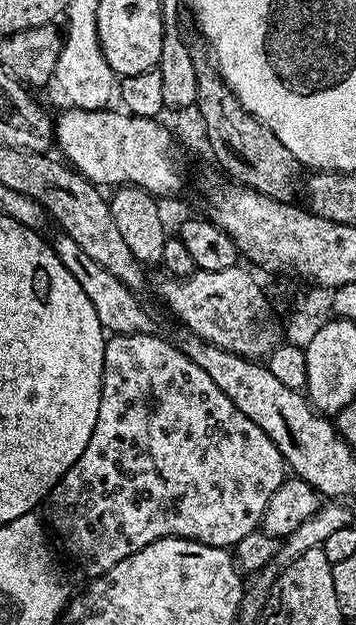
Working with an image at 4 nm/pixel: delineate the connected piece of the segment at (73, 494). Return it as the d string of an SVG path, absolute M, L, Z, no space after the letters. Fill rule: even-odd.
M155 332L142 333L118 333L107 338L104 346L104 385L100 389L100 406L98 407L98 419L94 423L94 431L90 435L90 443L82 451L82 455L69 467L60 478L51 493L46 498L48 505L47 524L51 532L64 540L66 548L72 552L72 557L89 573L89 578L101 577L110 567L122 563L130 555L142 551L150 543L167 537L189 537L191 541L201 541L207 545L219 545L221 547L234 547L242 535L250 535L250 531L261 528L266 503L270 503L270 495L278 491L278 487L286 479L286 462L284 456L278 451L276 444L271 441L266 431L258 427L194 363L185 353L176 348L171 340L163 341L155 337Z

